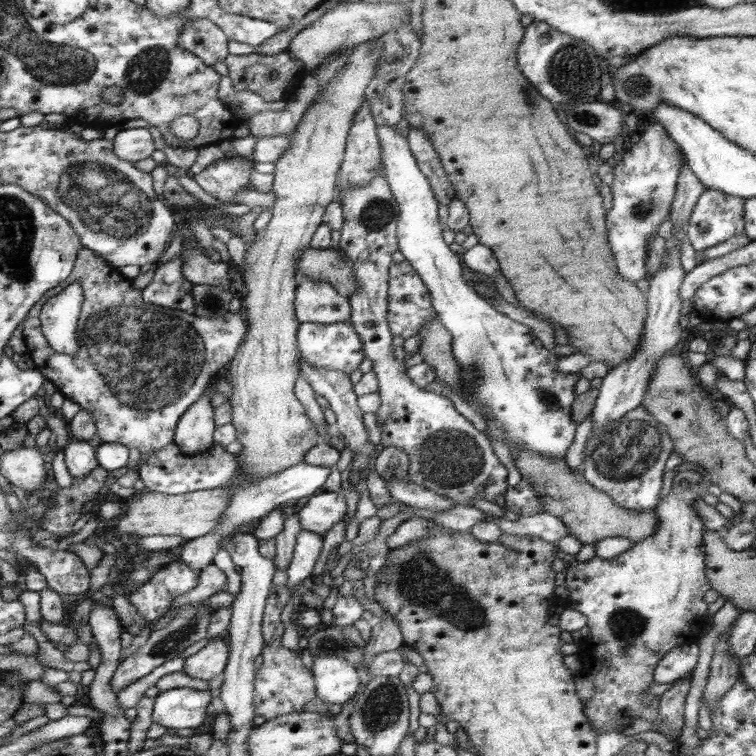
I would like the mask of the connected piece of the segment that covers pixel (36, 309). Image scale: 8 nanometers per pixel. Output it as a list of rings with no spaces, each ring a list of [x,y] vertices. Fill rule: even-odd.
[[[81,248],[78,252],[78,260],[75,265],[74,274],[72,274],[71,279],[67,280],[64,284],[58,287],[51,288],[49,295],[44,295],[34,307],[31,308],[29,314],[26,316],[24,321],[24,327],[22,328],[23,340],[27,346],[26,353],[30,355],[30,358],[35,362],[32,368],[38,370],[38,372],[43,373],[46,379],[55,386],[55,388],[62,392],[65,398],[69,398],[74,402],[77,402],[81,409],[88,410],[94,418],[95,425],[97,428],[97,442],[112,442],[120,443],[129,449],[135,448],[141,452],[142,456],[149,458],[153,456],[157,450],[161,450],[167,446],[167,444],[172,444],[174,441],[174,428],[179,424],[179,421],[184,416],[184,413],[188,412],[188,409],[192,407],[198,398],[205,394],[206,386],[212,382],[212,378],[216,376],[218,370],[222,370],[230,360],[235,358],[237,355],[238,348],[244,343],[245,336],[248,335],[249,322],[247,318],[249,316],[241,310],[234,313],[231,311],[226,312],[222,316],[215,316],[214,318],[206,316],[194,316],[191,312],[186,312],[183,310],[164,308],[156,304],[150,304],[143,300],[143,295],[140,289],[134,289],[133,280],[130,278],[125,278],[121,272],[114,266],[109,265],[103,260],[103,257],[96,256],[95,252],[92,252],[88,248]],[[70,283],[77,283],[82,287],[84,300],[81,306],[81,314],[78,319],[78,329],[77,334],[81,348],[74,354],[64,354],[56,352],[46,340],[41,329],[41,322],[39,319],[39,314],[44,303],[49,299],[49,296],[56,296],[61,290],[64,290]]]

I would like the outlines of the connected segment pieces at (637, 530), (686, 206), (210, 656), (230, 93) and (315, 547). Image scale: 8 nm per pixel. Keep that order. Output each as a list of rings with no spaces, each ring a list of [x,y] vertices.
[[[526,449],[515,456],[515,464],[523,480],[533,484],[544,513],[558,517],[567,526],[569,535],[584,544],[595,544],[611,536],[623,536],[633,544],[649,538],[657,531],[659,518],[652,511],[637,511],[619,505],[608,493],[596,488],[585,478],[585,473],[576,473],[564,459],[545,457]]]
[[[686,162],[682,166],[682,172],[680,172],[678,190],[672,202],[669,216],[673,226],[686,228],[688,218],[690,218],[698,198],[707,190],[707,187],[700,182],[694,172],[686,165]]]
[[[224,640],[209,642],[202,650],[184,661],[182,672],[192,679],[210,681],[224,673],[230,645]]]
[[[228,76],[224,77],[223,82],[220,83],[219,98],[222,101],[227,102],[228,106],[231,106],[232,108],[234,108],[234,106],[239,106],[237,115],[245,116],[246,118],[250,118],[251,116],[254,116],[254,114],[262,110],[282,110],[287,105],[287,100],[266,102],[259,94],[256,94],[254,92],[234,90],[232,81]]]
[[[302,529],[296,537],[294,555],[291,559],[291,566],[287,568],[287,587],[291,596],[296,596],[292,590],[295,584],[308,583],[311,575],[314,575],[313,568],[318,560],[323,547],[323,535]]]

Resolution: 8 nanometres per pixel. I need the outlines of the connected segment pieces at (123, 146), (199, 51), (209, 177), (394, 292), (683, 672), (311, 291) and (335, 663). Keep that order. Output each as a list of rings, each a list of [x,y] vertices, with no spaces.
[[[119,127],[118,134],[114,138],[114,150],[120,160],[135,163],[152,156],[156,150],[154,143],[148,128]]]
[[[191,18],[180,36],[180,46],[201,57],[211,67],[229,55],[227,42],[225,32],[207,18]]]
[[[224,157],[216,160],[193,178],[210,196],[228,203],[250,185],[254,162],[244,157]]]
[[[406,260],[402,263],[392,262],[388,284],[387,319],[390,330],[393,336],[401,336],[410,340],[428,321],[431,321],[431,318],[437,316],[435,307],[431,303],[431,293],[424,285],[424,281],[420,279],[419,274],[416,273],[416,270],[412,269],[412,266]]]
[[[699,644],[683,645],[672,649],[666,657],[656,664],[654,673],[655,684],[674,683],[690,674],[699,659]]]
[[[299,276],[295,290],[295,315],[300,323],[338,324],[351,319],[351,303],[330,283]]]
[[[316,657],[312,665],[315,696],[326,704],[344,704],[360,689],[360,676],[356,668],[342,657]]]

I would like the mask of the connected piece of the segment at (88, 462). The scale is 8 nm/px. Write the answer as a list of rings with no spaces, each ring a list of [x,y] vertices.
[[[74,439],[62,448],[65,456],[65,464],[72,477],[81,479],[99,464],[96,458],[95,442]]]

